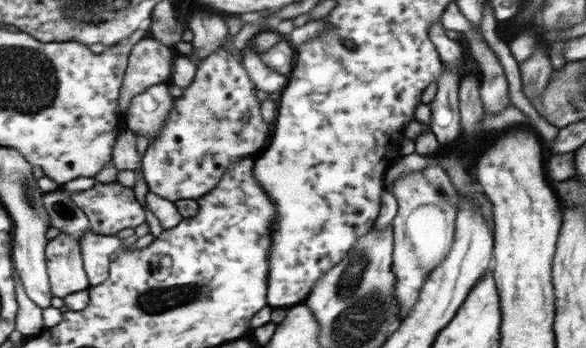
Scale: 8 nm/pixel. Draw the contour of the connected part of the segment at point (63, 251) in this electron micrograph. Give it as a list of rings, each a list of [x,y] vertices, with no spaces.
[[[61,233],[51,240],[48,260],[55,296],[65,299],[77,292],[88,290],[89,274],[85,270],[82,244],[77,237]]]

